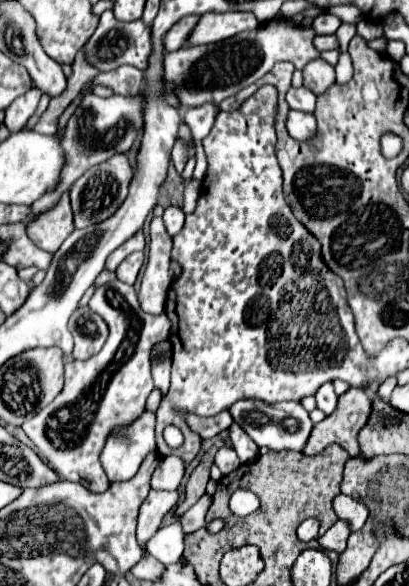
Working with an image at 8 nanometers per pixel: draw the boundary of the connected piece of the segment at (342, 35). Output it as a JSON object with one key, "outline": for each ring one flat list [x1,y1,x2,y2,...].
{"outline":[[342,23,342,25,338,27,338,31,336,31,336,39,338,39,338,43,340,43,340,51,342,51,342,53,346,53,346,49,348,49,348,41,350,41,354,35,356,35,356,27,354,27,354,25]]}

